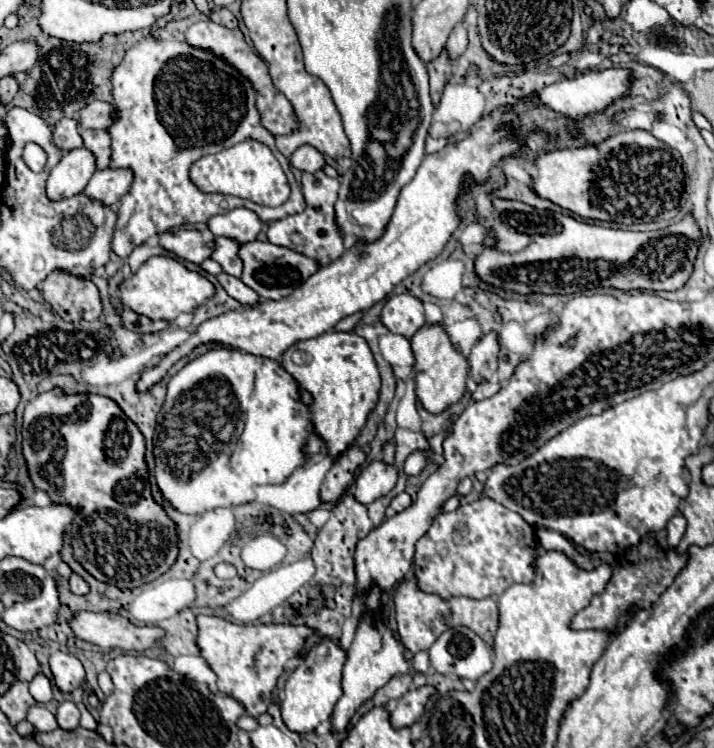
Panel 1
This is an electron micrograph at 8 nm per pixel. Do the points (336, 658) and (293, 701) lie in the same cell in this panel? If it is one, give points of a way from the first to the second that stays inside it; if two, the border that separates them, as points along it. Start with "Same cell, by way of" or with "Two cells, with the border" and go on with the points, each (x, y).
Same cell, by way of (318, 683)

